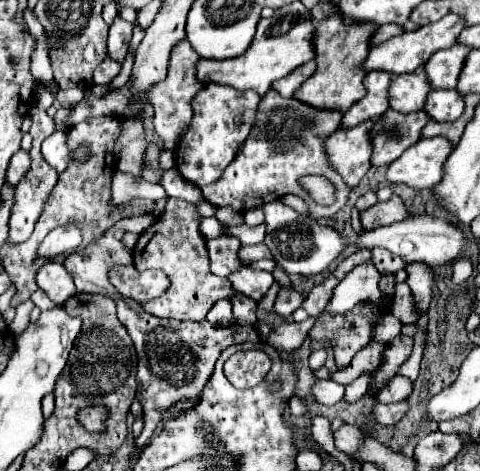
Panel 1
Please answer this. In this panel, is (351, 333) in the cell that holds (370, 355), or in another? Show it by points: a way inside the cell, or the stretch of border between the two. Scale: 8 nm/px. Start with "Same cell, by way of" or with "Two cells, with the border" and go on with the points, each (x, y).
Two cells, with the border (340, 370), (346, 369), (353, 361), (353, 358), (373, 340)

